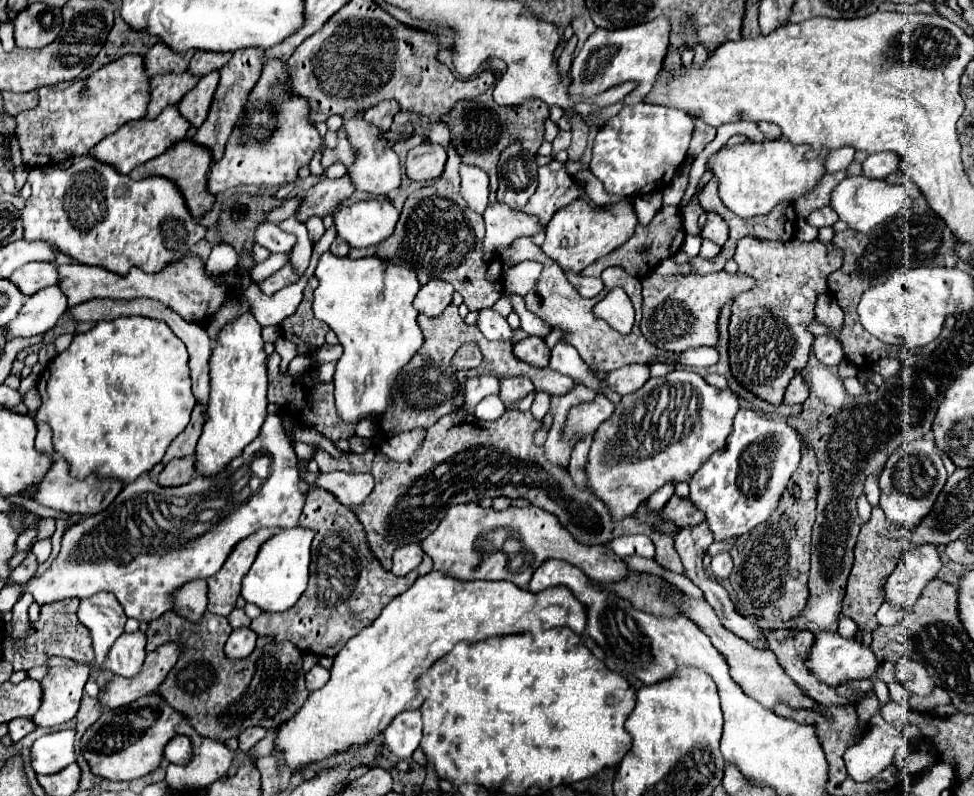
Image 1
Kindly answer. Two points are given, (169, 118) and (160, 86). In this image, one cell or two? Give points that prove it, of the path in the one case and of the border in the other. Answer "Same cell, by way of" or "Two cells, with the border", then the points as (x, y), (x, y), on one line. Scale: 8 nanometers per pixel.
Two cells, with the border (146, 117), (150, 119), (157, 118), (157, 116), (159, 116), (159, 114), (161, 114), (161, 112), (165, 108), (168, 108), (172, 105), (178, 105)

